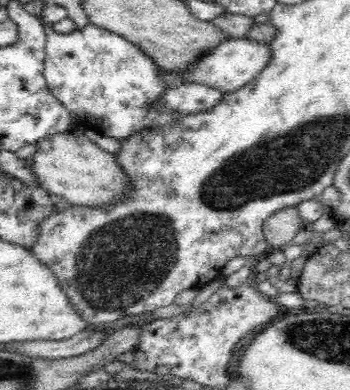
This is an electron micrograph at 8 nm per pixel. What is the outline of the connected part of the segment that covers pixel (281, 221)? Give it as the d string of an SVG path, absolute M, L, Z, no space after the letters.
M292 206L283 208L269 216L264 221L261 231L269 247L278 250L287 244L291 244L296 232L303 227L298 218L296 207Z

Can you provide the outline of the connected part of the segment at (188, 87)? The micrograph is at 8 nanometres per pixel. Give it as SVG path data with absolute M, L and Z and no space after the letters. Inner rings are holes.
M184 84L169 87L160 96L162 102L156 102L154 107L172 109L178 115L194 114L213 107L223 97L224 92L203 84Z

